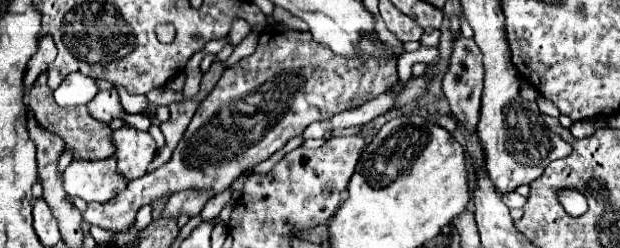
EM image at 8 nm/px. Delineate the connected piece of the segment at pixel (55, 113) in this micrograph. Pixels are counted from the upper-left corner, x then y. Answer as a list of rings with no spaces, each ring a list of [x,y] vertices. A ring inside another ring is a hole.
[[[41,74],[41,76],[35,80],[35,84],[33,84],[31,92],[29,92],[29,108],[33,110],[37,122],[39,122],[43,128],[47,128],[47,130],[59,134],[59,136],[65,140],[65,146],[69,144],[67,150],[73,150],[73,156],[75,156],[75,158],[101,160],[101,158],[109,158],[109,156],[115,154],[113,130],[109,128],[109,124],[91,118],[85,106],[69,106],[69,108],[59,106],[59,104],[53,100],[51,88],[47,86],[47,74]]]

